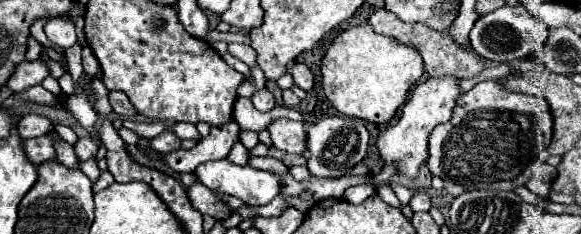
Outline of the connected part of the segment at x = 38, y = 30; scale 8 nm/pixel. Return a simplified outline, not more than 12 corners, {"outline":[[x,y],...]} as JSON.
{"outline":[[50,16],[34,20],[30,26],[32,34],[40,44],[48,46],[44,24]]}

